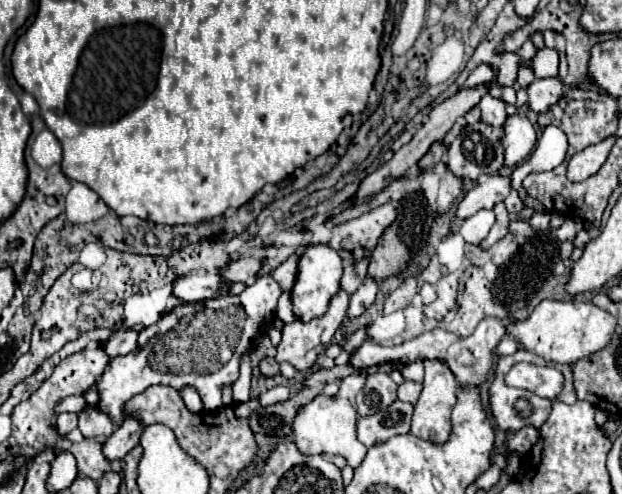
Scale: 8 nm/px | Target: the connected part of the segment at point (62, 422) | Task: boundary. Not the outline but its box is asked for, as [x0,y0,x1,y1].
[56,413,78,435]

